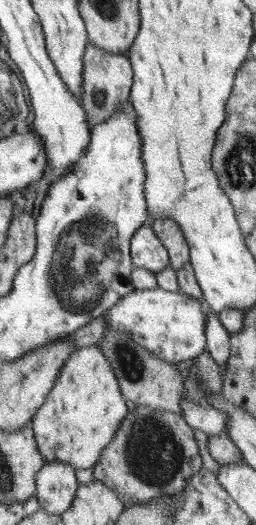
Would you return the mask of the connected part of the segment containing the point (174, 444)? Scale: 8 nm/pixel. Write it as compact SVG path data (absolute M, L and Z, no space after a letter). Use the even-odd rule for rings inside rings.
M132 406L131 411L123 419L123 423L115 439L107 446L101 459L93 468L94 480L114 489L119 497L128 505L149 504L162 496L173 496L180 492L186 481L201 468L201 460L197 452L197 444L193 432L184 418L171 411L158 411L149 407Z

